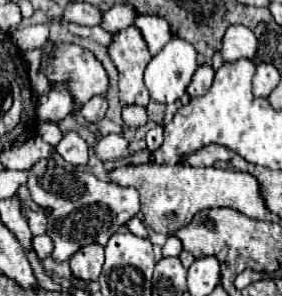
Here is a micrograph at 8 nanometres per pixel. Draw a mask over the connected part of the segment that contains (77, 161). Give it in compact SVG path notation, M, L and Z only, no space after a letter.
M66 132L64 140L56 146L56 152L72 166L88 164L88 144L76 132Z

